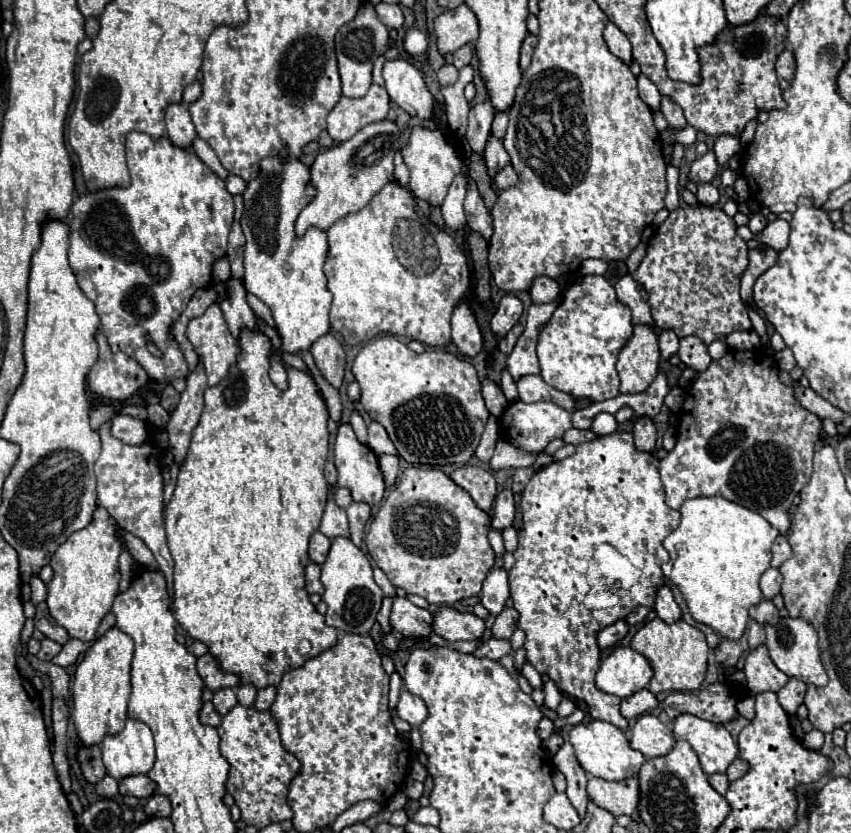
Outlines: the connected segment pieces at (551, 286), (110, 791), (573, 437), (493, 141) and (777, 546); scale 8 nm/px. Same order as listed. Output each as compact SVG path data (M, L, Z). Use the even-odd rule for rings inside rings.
M536 276L532 280L530 286L530 298L534 304L546 304L546 302L554 302L560 296L560 286L554 278L550 276Z
M106 774L98 784L96 784L96 792L104 798L114 798L118 794L118 780L114 780L110 774Z
M570 428L564 436L562 436L566 442L570 444L580 444L580 442L588 442L588 440L596 440L598 434L592 432L592 430L578 430L578 428Z
M488 136L486 148L484 148L484 160L490 172L490 178L494 178L494 172L498 172L498 168L502 168L502 164L510 164L510 156L504 150L504 140L496 138L496 136Z
M778 536L778 538L774 540L772 554L774 554L774 556L772 556L772 566L774 566L774 568L780 568L780 564L792 556L792 548L790 548L786 536Z

